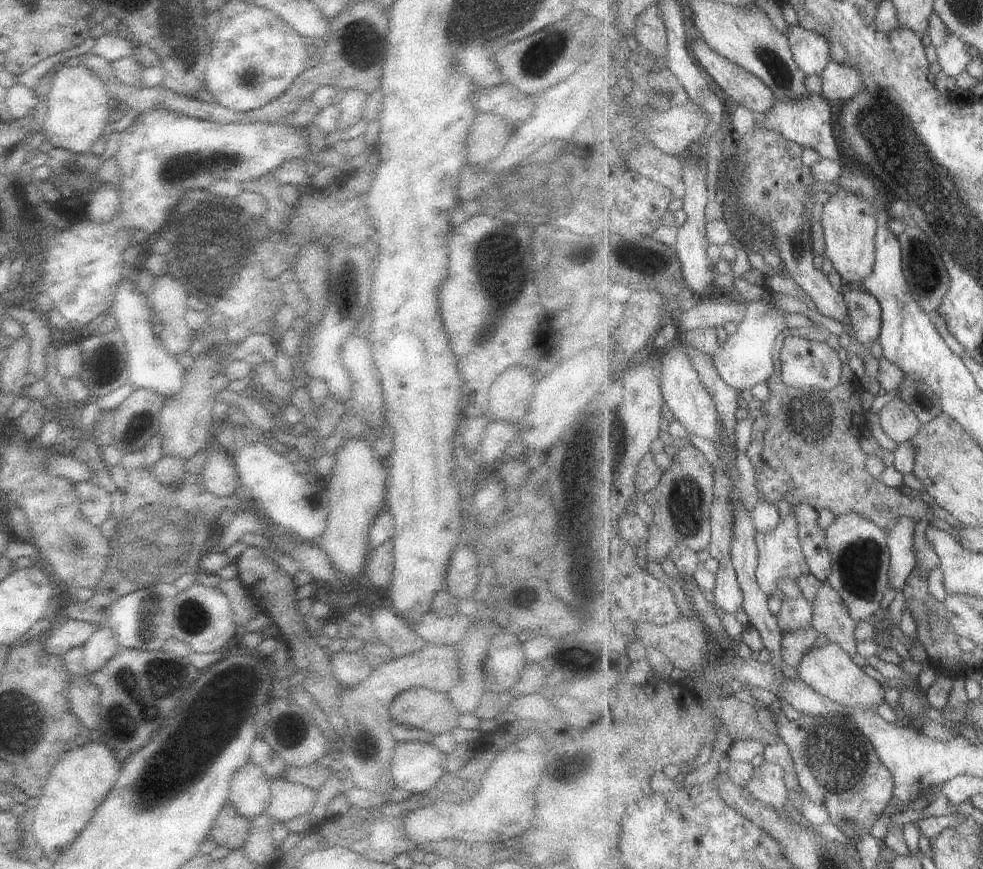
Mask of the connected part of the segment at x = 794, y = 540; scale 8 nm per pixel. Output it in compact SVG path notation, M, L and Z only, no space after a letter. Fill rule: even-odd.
M789 513L785 520L777 526L773 532L758 532L756 543L759 551L759 560L756 570L756 580L761 586L761 590L769 597L773 592L778 591L777 582L781 578L789 578L791 580L799 580L801 576L807 576L810 572L810 563L807 562L802 549L801 537L799 536L799 523L795 514Z

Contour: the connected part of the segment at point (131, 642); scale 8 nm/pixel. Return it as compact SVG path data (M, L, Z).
M159 583L114 600L106 624L115 632L119 648L161 651L172 637L172 604L178 591L175 585Z

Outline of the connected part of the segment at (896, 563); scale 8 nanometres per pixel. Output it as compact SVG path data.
M903 516L897 526L888 532L888 547L891 555L889 562L889 587L895 592L903 592L907 579L915 570L917 560L913 550L915 520Z

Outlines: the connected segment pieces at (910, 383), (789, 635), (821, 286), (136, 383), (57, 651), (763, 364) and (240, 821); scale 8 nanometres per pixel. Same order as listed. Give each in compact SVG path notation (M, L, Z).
M904 376L896 390L899 397L916 412L922 426L936 415L943 413L940 397L935 395L934 389L929 384L919 381L919 378Z
M807 626L803 630L785 630L782 632L783 638L781 640L782 657L789 667L797 666L803 662L803 658L810 654L811 650L815 647L815 642L821 632L813 626Z
M755 125L747 136L742 136L737 142L735 170L739 172L738 189L730 195L747 209L754 220L765 224L765 228L771 232L774 248L783 258L785 274L791 276L814 301L816 310L836 322L849 324L845 289L837 292L826 274L813 264L816 254L811 242L812 221L807 222L805 218L805 206L812 201L807 192L816 180L811 174L811 167L801 162L801 154L803 146L783 138L775 130Z
M132 268L127 276L121 278L121 282L117 284L115 294L111 298L111 306L109 306L109 313L116 320L127 352L127 383L135 389L153 390L165 401L179 394L185 372L177 359L167 352L167 348L158 335L152 331L150 316L153 310L150 300L146 291L137 286L131 271Z
M66 619L43 640L43 650L53 656L63 656L69 648L85 644L97 628L97 624L91 622Z
M772 293L768 300L761 299L757 302L749 302L745 318L737 325L736 330L728 334L725 342L714 354L714 365L719 376L725 382L739 392L752 389L760 382L767 381L775 372L775 340L785 330L784 314L789 312L777 307L775 294Z
M227 803L217 814L209 834L209 840L213 845L225 846L229 850L235 850L245 844L247 840L250 824L231 803Z

